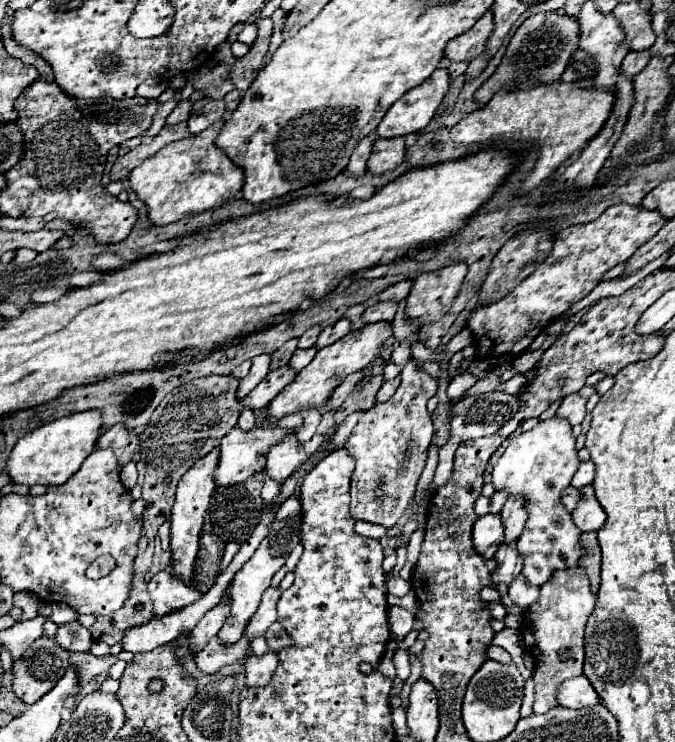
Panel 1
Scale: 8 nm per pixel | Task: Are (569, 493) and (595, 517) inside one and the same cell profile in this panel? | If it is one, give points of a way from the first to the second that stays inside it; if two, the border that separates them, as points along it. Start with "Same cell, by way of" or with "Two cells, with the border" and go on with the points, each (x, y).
Two cells, with the border (571, 513), (576, 509), (578, 502), (582, 499), (583, 488)

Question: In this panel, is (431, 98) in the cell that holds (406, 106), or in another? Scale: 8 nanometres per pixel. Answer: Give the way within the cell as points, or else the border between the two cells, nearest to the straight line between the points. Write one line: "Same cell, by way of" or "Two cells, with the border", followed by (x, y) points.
Same cell, by way of (409, 109)

